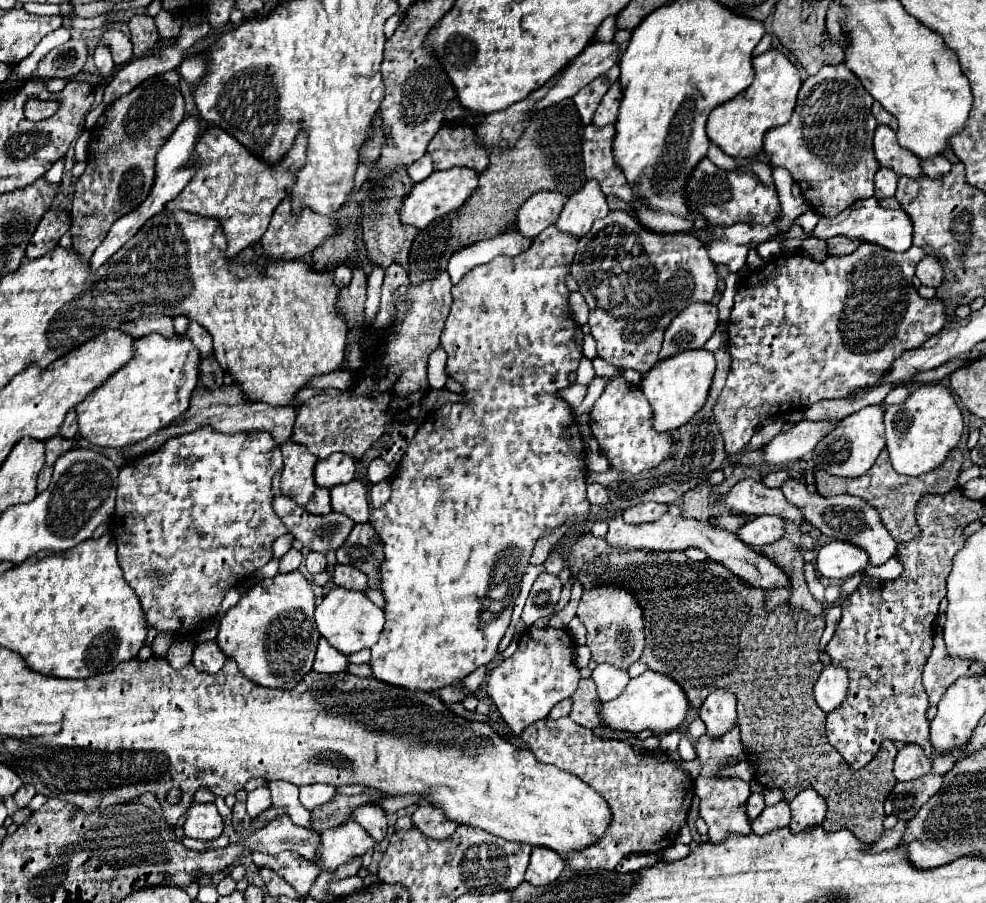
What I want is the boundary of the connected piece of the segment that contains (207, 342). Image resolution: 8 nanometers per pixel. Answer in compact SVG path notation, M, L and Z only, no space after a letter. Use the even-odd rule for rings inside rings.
M190 321L186 329L186 337L200 349L204 357L212 355L212 335L202 325L196 325L196 321Z

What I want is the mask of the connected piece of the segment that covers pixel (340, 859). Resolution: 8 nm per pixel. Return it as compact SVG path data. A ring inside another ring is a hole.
M348 821L336 829L326 829L320 833L320 847L314 863L322 871L334 871L342 863L362 857L368 849L374 849L374 845L376 841L362 829L362 825Z

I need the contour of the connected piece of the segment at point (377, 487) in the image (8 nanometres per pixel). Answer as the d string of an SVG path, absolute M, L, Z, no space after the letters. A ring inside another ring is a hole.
M388 481L373 485L369 491L369 498L374 509L380 509L380 505L384 505L384 501L388 501L388 497L390 497L390 483Z

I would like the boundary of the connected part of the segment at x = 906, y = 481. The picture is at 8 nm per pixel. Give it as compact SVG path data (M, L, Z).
M884 449L874 467L864 473L862 477L856 479L844 479L844 477L832 477L820 469L814 471L816 477L816 489L822 497L832 497L832 495L840 495L840 493L850 493L850 495L858 495L864 501L868 501L880 515L884 527L888 529L888 533L894 537L894 541L904 543L904 541L912 541L920 535L918 531L918 523L916 523L916 505L920 501L922 495L926 493L934 493L934 495L944 495L948 491L952 491L954 487L958 487L958 475L962 471L962 451L954 449L948 455L948 461L944 465L940 465L940 469L934 469L932 473L920 475L920 477L904 477L898 475L892 469L892 463L888 461L888 451Z

